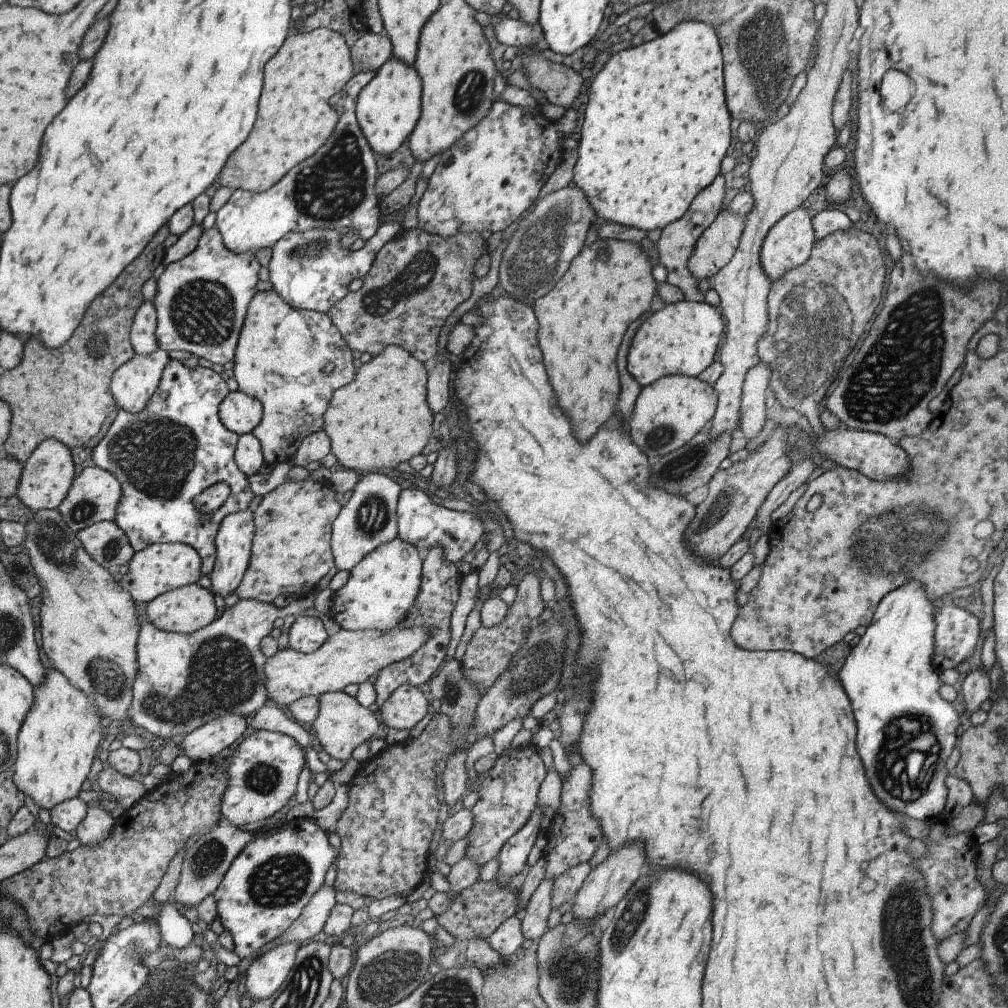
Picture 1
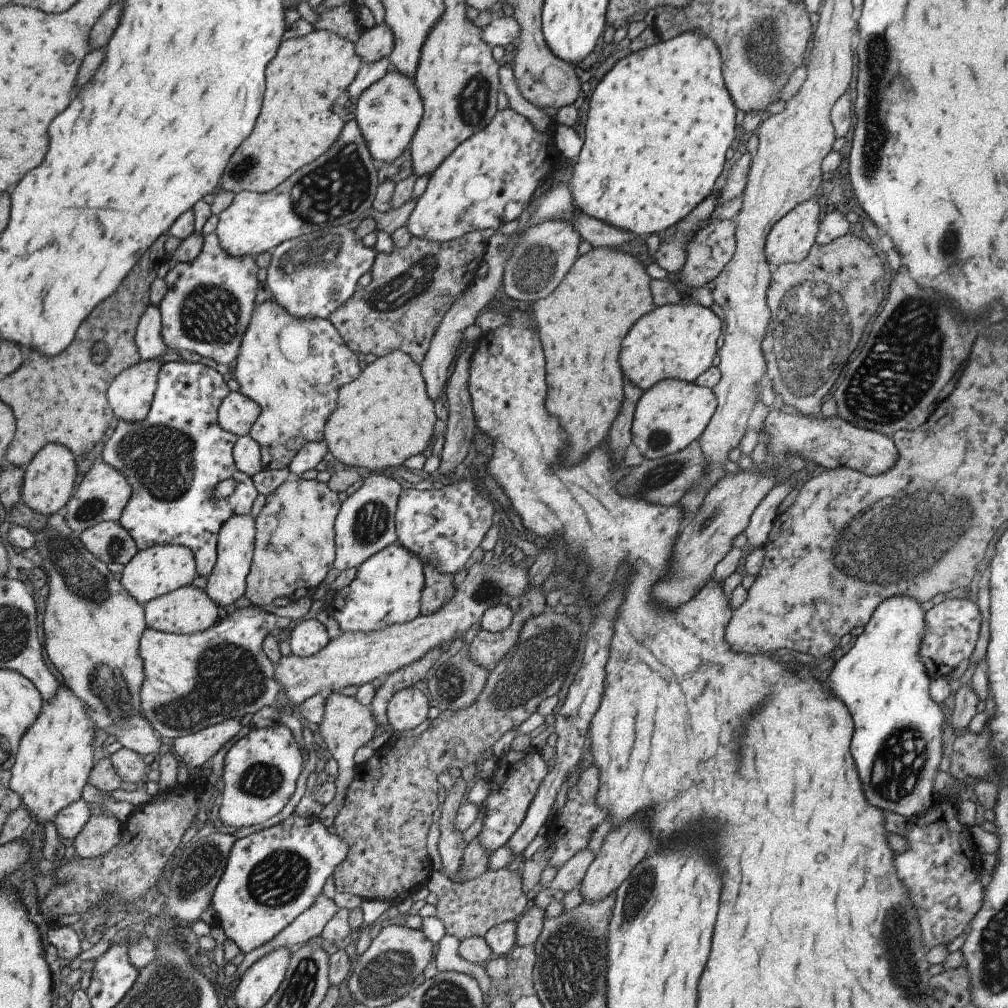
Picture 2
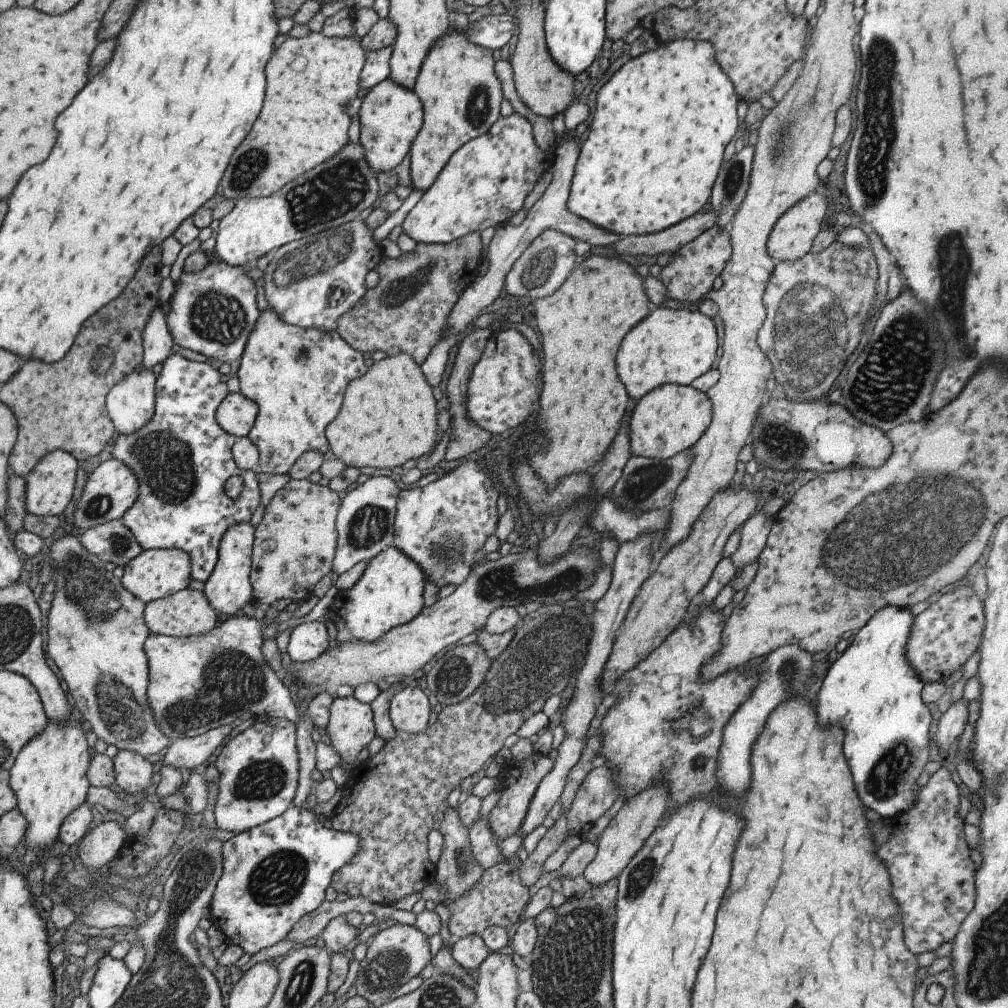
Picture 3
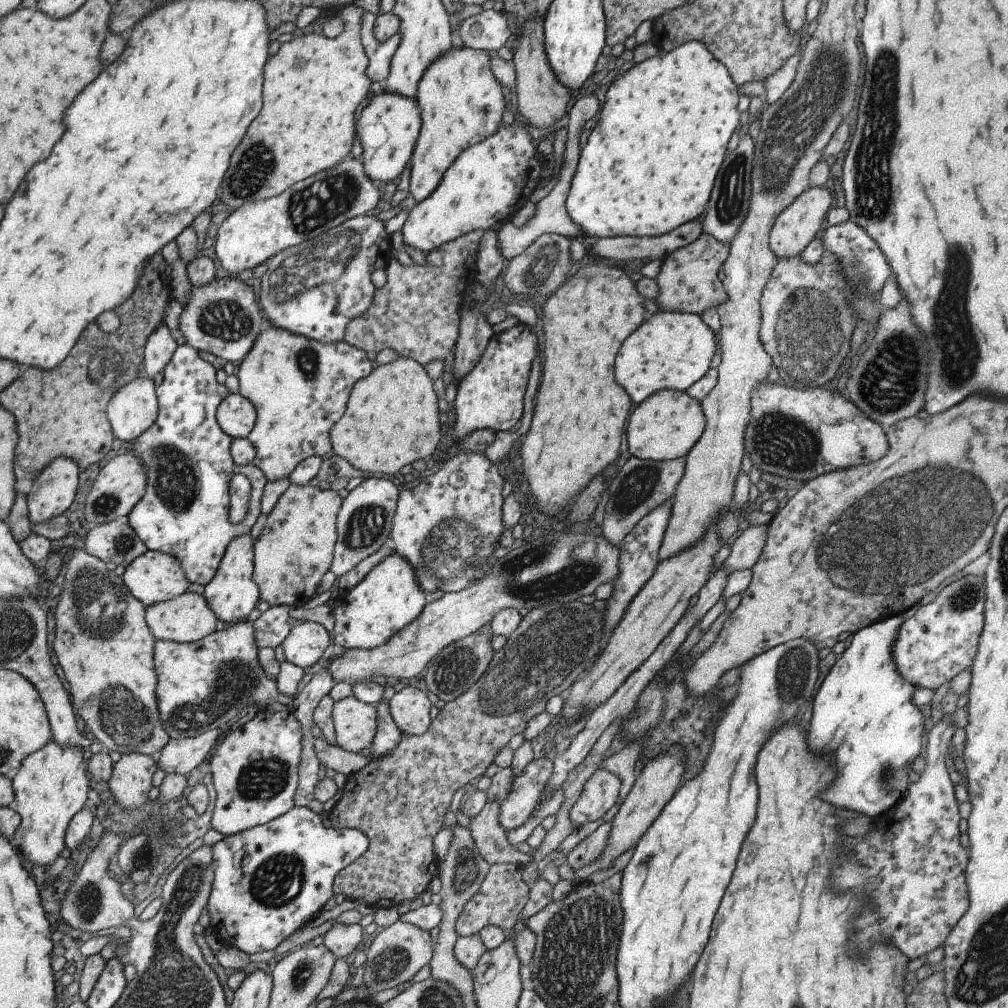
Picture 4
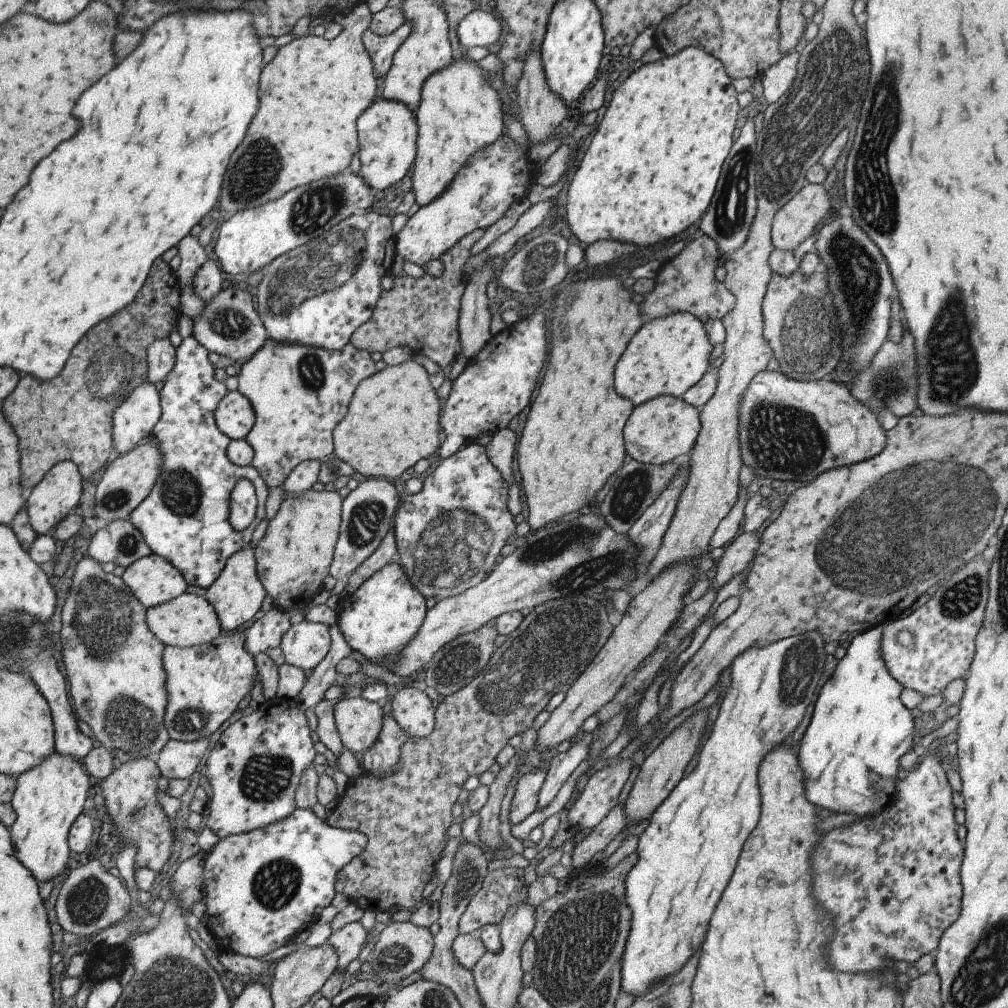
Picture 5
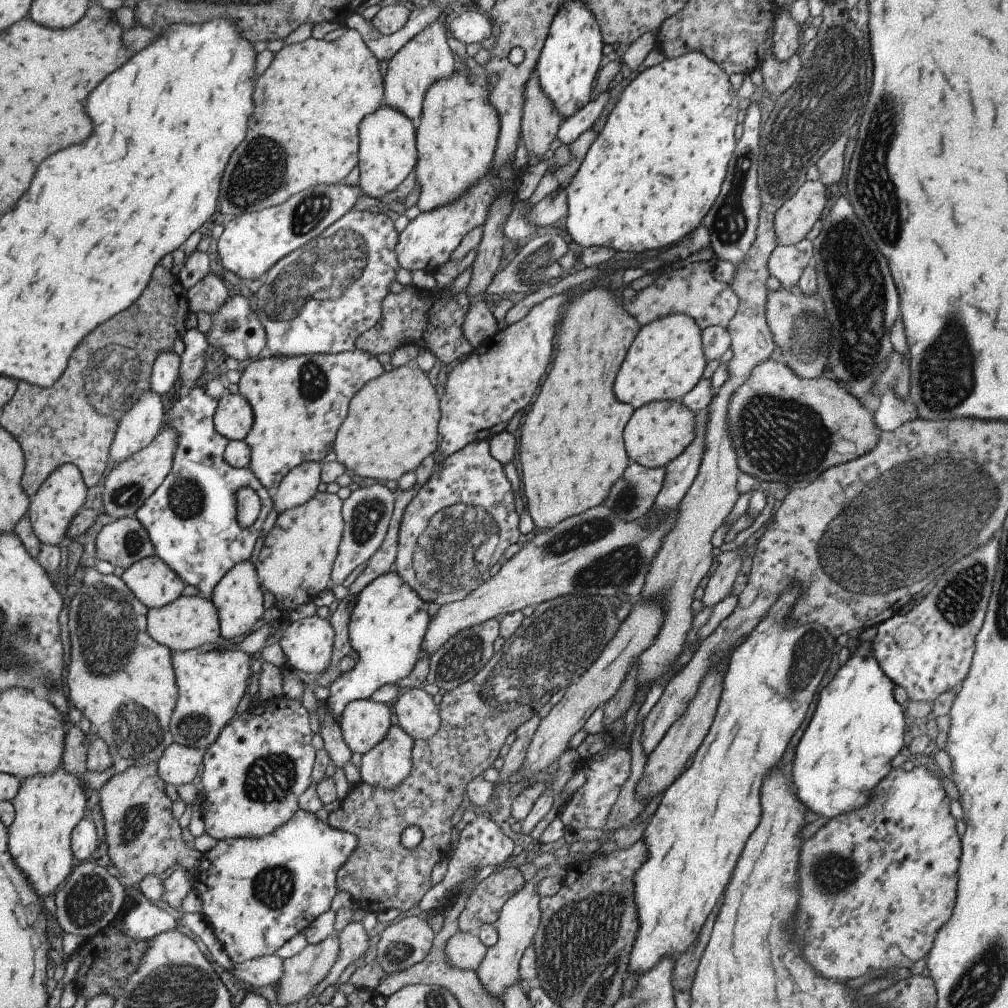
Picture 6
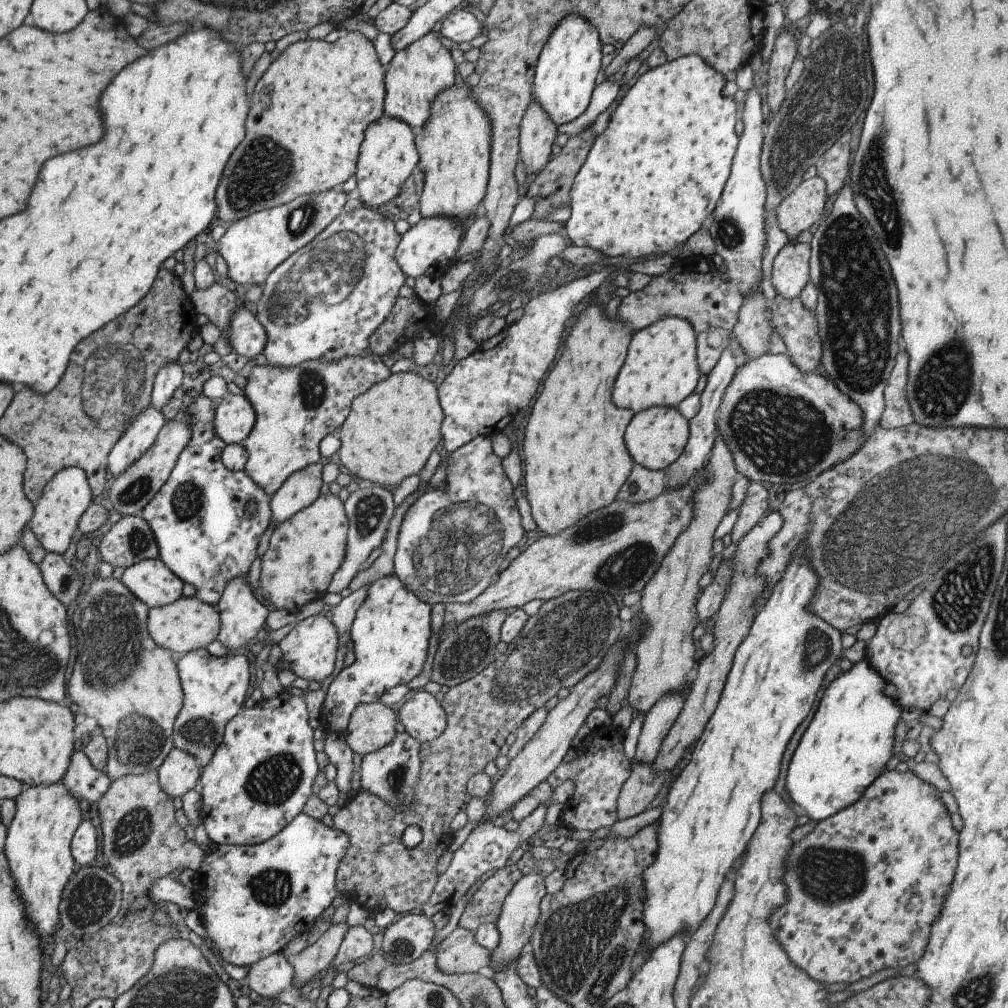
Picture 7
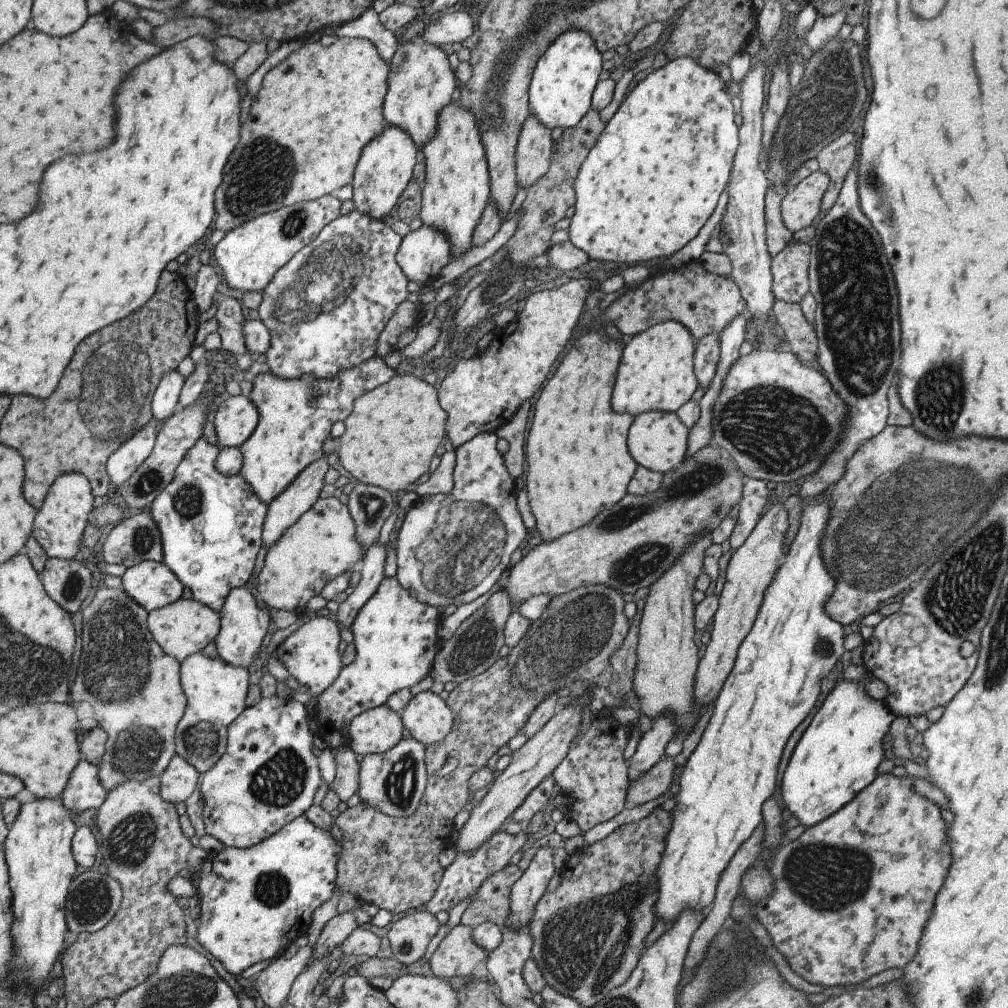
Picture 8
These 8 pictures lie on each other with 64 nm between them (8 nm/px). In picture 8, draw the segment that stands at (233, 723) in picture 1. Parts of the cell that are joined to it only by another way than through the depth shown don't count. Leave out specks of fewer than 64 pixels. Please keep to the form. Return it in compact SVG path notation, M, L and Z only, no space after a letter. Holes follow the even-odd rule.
M174 753L160 779L160 796L171 803L184 802L196 790L200 773L186 759Z

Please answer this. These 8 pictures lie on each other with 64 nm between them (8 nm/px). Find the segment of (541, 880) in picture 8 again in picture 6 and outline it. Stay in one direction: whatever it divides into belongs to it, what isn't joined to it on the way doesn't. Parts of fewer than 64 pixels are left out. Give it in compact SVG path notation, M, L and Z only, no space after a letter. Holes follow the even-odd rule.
M526 881L519 891L514 893L502 907L499 919L496 922L498 940L497 943L487 949L485 957L476 970L478 980L484 990L495 999L502 999L505 990L521 981L519 962L529 944L533 944L535 930L538 928L541 917L539 902L541 898L536 893L537 881Z

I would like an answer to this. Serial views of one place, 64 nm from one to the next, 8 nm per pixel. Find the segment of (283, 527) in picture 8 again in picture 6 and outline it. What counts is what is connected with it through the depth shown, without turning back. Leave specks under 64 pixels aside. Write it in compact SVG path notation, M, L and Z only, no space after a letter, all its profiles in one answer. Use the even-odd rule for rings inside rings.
M305 462L284 476L272 493L273 507L280 514L283 510L304 504L314 496L321 482L321 466L318 462Z

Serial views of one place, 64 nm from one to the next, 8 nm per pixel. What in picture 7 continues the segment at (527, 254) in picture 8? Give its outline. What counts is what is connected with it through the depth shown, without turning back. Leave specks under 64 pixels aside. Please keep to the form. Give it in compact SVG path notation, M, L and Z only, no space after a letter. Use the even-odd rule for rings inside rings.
M592 127L585 129L578 136L570 137L564 146L556 149L552 158L547 162L543 171L534 180L529 188L527 196L540 196L535 206L535 211L530 219L536 217L541 221L548 221L545 216L560 205L569 205L570 189L575 181L580 167L584 164L588 151L595 141L596 136L591 132Z

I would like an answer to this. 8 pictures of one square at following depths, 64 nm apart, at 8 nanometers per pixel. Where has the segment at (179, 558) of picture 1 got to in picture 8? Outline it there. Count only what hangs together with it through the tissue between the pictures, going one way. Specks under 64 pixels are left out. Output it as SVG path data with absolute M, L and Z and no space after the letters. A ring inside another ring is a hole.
M156 561L128 567L121 580L124 590L148 613L181 599L185 587L166 563Z

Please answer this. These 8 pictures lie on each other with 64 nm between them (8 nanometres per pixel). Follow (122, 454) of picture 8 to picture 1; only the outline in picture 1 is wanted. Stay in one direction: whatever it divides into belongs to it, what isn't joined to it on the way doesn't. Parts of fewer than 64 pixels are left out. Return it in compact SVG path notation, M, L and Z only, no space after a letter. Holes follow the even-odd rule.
M164 349L141 355L135 353L119 366L111 378L110 390L120 409L139 413L150 400L160 382L170 357Z

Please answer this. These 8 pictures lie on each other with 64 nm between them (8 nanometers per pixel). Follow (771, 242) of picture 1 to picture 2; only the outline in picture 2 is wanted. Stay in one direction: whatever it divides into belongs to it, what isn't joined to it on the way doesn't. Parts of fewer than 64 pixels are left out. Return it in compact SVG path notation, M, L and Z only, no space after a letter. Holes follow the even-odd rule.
M808 199L785 214L768 233L764 254L770 268L808 258L822 218L819 205Z

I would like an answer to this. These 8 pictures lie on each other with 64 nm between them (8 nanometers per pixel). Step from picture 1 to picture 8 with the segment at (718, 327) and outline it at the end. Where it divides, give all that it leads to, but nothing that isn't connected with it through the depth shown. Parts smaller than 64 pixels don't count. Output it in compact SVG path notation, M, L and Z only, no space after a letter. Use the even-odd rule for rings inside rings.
M664 321L636 334L624 348L622 364L616 374L616 386L612 394L612 408L616 412L640 412L659 410L676 412L692 398L699 382L694 372L696 340L681 322Z

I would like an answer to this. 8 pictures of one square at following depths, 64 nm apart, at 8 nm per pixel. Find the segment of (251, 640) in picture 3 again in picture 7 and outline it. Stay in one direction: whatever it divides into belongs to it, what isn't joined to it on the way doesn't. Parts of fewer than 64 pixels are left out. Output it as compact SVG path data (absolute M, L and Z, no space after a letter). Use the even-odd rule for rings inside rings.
M206 647L176 657L175 663L183 690L183 705L173 724L174 746L196 757L204 768L222 742L225 726L241 711L248 692L250 666L243 653L217 657Z

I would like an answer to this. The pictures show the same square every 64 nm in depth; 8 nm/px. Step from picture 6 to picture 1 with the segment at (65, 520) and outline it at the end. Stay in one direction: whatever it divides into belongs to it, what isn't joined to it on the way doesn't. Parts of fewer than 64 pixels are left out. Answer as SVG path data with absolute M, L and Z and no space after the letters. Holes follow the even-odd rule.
M52 437L40 442L40 446L22 465L22 476L20 476L16 495L24 506L36 511L56 509L63 502L63 498L67 495L68 489L71 488L72 481L77 475L70 449Z

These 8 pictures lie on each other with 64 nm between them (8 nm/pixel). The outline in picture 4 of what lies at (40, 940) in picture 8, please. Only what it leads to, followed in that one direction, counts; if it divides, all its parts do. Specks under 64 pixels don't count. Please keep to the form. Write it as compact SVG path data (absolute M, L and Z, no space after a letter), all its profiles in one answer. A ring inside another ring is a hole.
M54 738L39 751L29 754L11 780L15 797L10 808L21 816L15 834L15 847L21 858L49 867L66 848L65 832L75 814L83 809L89 794L93 793L86 776L88 754L78 745L63 747Z

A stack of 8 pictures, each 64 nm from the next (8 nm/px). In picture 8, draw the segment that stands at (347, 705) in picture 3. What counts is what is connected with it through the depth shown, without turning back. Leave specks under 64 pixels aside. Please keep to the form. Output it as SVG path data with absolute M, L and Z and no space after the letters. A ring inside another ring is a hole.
M384 703L361 712L351 720L348 746L365 757L386 753L402 738L402 730L401 715Z

